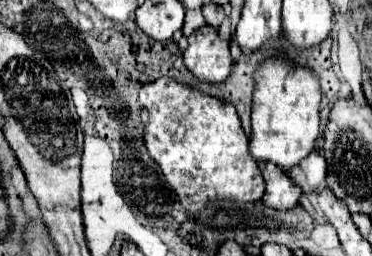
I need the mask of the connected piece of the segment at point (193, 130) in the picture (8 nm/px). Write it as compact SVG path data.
M160 77L140 89L138 103L148 111L148 125L144 131L144 145L148 155L160 165L168 185L176 191L182 207L188 213L202 213L212 203L232 201L238 205L260 201L264 195L264 179L260 175L258 163L248 155L248 137L242 131L240 117L230 103L216 97L208 97L176 79Z

